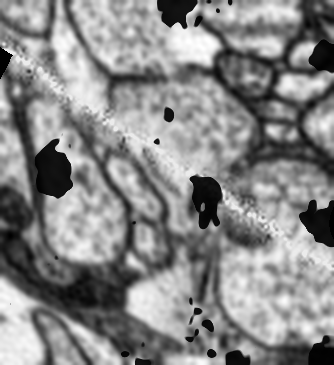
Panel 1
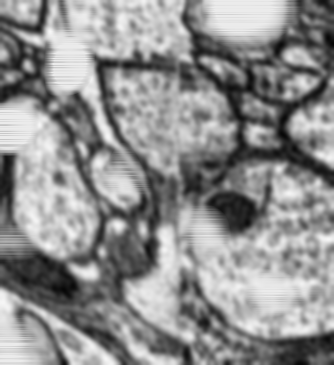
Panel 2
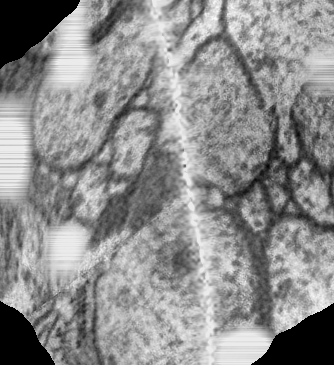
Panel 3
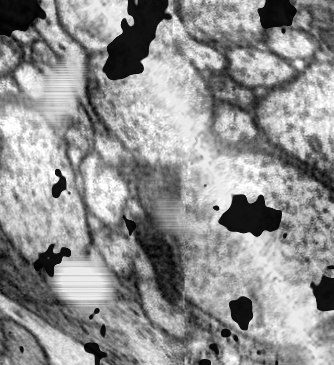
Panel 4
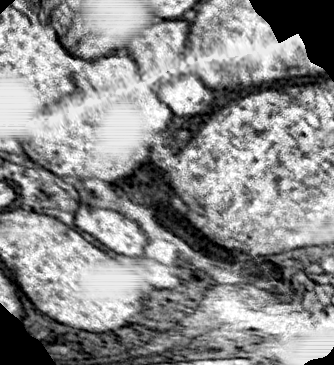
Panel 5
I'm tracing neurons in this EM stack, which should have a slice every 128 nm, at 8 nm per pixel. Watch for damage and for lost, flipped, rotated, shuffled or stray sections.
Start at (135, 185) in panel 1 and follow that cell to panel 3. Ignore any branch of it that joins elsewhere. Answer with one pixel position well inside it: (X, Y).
(133, 138)

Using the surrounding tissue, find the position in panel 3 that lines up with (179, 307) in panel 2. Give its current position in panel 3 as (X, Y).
(77, 279)

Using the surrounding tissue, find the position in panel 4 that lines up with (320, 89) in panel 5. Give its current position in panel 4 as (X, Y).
(331, 199)

